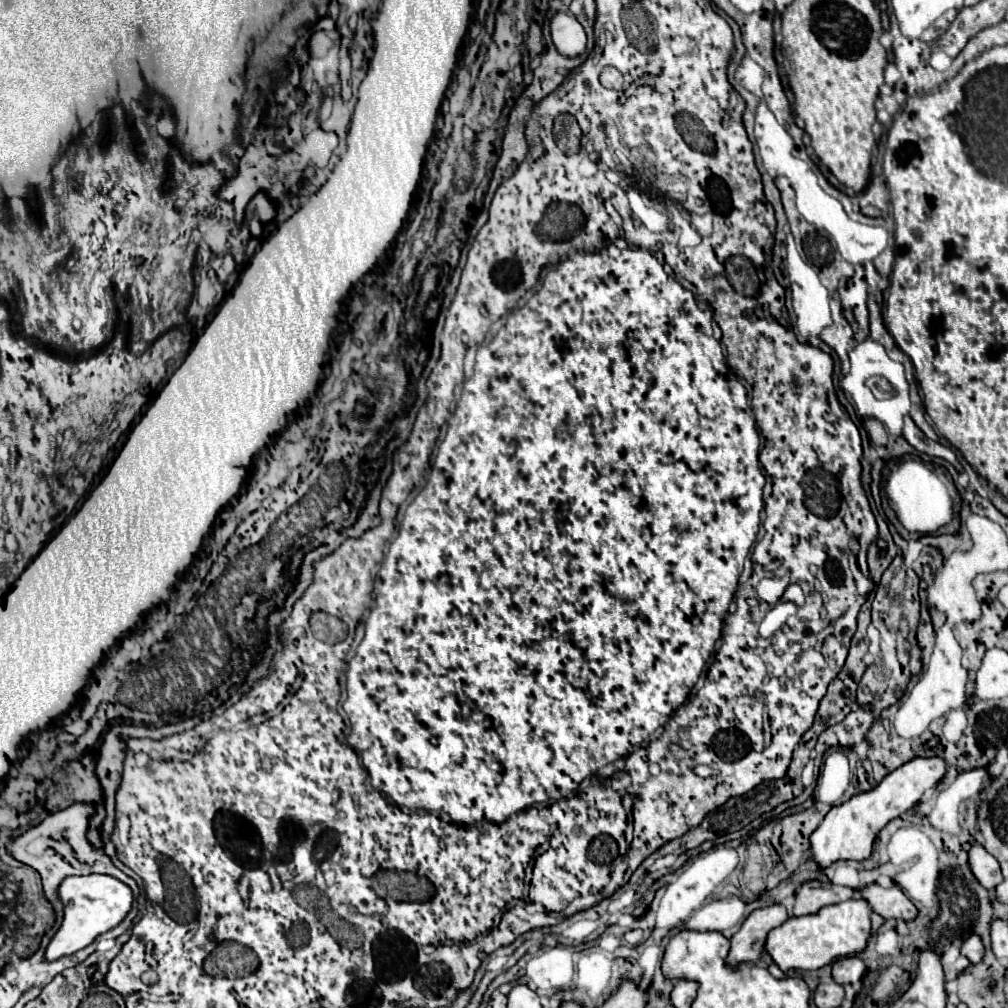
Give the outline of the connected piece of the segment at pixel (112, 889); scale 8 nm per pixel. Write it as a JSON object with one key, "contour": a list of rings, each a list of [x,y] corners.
{"contour":[[[88,874],[88,876],[68,876],[60,886],[58,886],[58,896],[64,906],[64,920],[58,932],[52,936],[50,944],[46,946],[44,958],[48,962],[58,960],[62,956],[70,956],[84,946],[92,944],[96,936],[112,930],[118,926],[128,910],[132,908],[132,892],[126,884],[112,876],[102,876],[102,874]]]}

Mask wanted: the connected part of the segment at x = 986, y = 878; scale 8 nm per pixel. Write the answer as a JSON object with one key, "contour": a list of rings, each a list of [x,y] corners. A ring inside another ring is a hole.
{"contour":[[[974,844],[970,848],[968,864],[970,864],[970,870],[976,876],[976,880],[988,890],[996,888],[1004,880],[998,860],[992,854],[988,854],[980,844]]]}

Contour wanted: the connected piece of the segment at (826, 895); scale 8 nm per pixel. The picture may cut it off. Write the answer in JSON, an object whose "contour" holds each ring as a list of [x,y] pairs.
{"contour":[[[804,884],[802,888],[796,890],[796,902],[792,908],[794,916],[804,916],[804,914],[814,914],[822,906],[836,904],[842,900],[848,900],[854,896],[852,888],[844,886],[814,886],[814,884]]]}

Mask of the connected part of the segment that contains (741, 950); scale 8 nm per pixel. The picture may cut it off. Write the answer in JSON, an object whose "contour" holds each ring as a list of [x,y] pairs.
{"contour":[[[772,904],[754,910],[740,926],[740,930],[730,938],[732,948],[728,954],[728,964],[736,966],[740,962],[756,962],[764,950],[766,936],[772,928],[782,926],[788,920],[788,912],[782,904]]]}

